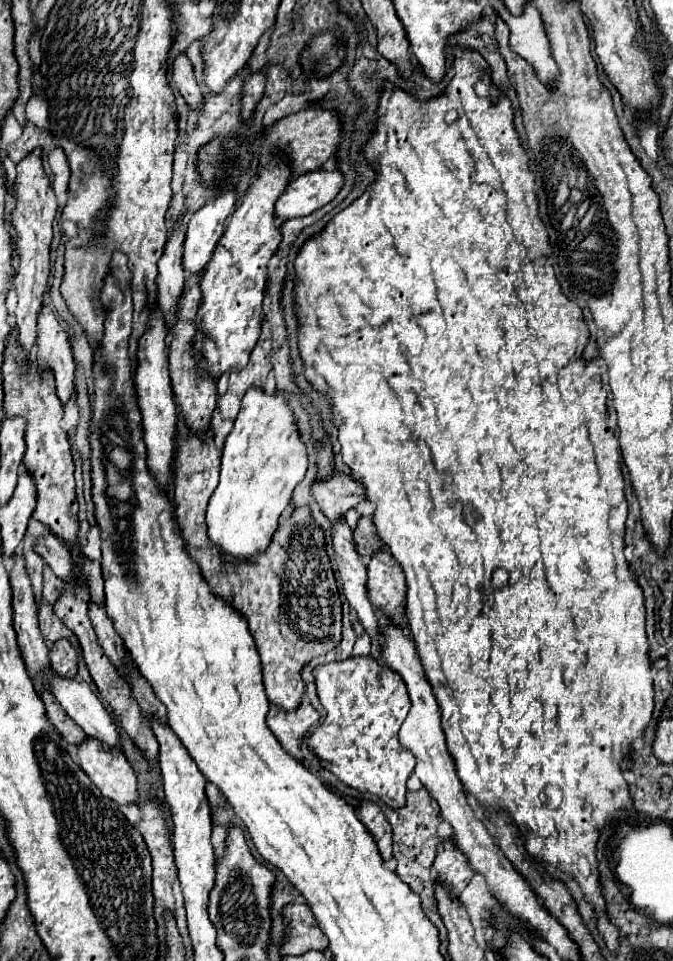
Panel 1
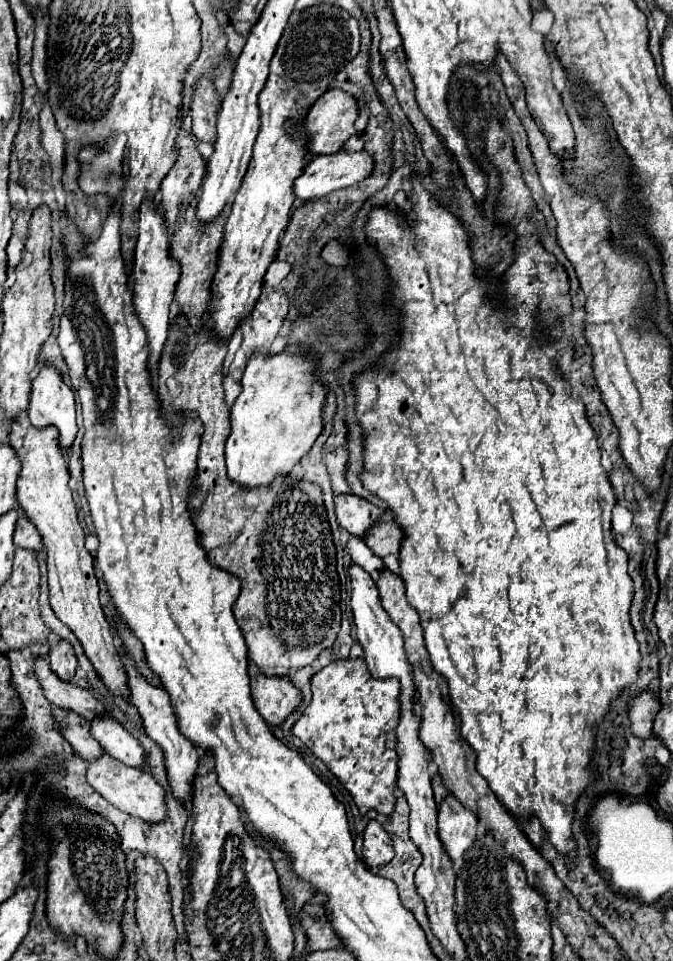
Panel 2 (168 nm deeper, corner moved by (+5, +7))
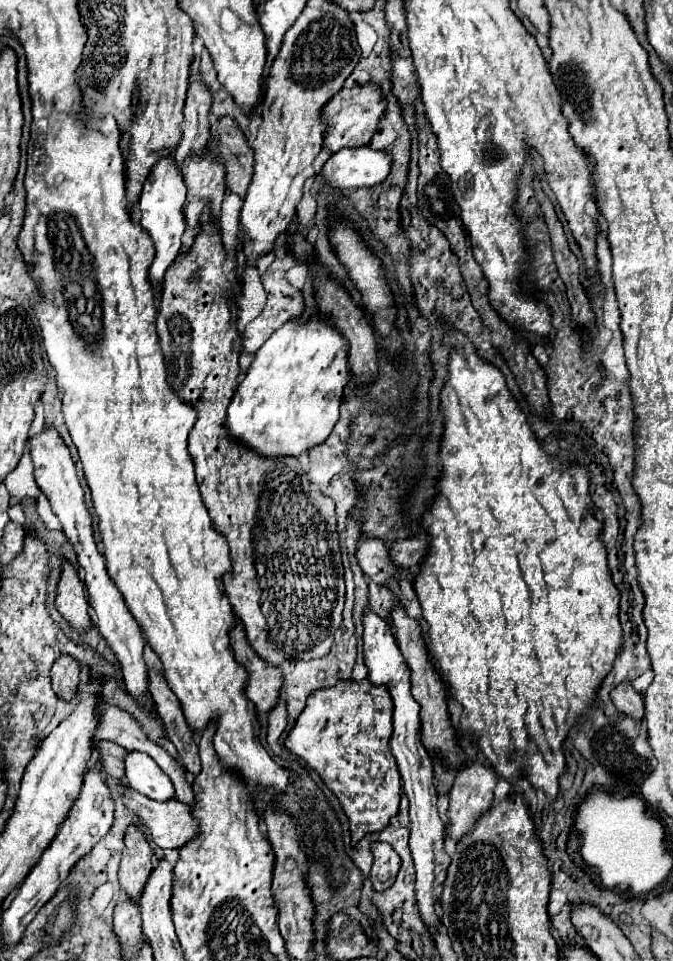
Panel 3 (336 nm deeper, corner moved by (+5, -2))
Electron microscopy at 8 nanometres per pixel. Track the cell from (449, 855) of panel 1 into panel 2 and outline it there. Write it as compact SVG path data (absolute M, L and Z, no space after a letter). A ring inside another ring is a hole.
M451 793L443 799L439 807L439 839L443 843L445 853L459 861L463 859L465 851L473 847L475 843L475 831L477 831L477 815L473 811L465 809Z

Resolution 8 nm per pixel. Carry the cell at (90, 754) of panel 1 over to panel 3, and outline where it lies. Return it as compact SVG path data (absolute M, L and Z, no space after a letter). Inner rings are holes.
M125 788L125 806L131 814L139 818L139 822L151 832L155 844L159 848L181 848L193 838L199 836L199 822L191 816L191 808L187 804L181 804L179 800L169 800L169 802L153 802L151 798L145 798L143 794L137 794L131 788Z

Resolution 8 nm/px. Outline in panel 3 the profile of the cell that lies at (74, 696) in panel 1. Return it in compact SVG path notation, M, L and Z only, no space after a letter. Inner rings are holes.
M127 752L125 766L127 766L125 778L133 790L137 790L157 802L167 802L169 798L175 798L173 782L153 762L153 758L149 758L149 754Z

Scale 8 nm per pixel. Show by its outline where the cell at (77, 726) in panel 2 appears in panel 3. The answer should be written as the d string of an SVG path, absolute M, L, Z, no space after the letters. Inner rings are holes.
M101 742L99 752L101 752L105 776L123 778L125 776L125 754L127 754L127 750L115 742Z

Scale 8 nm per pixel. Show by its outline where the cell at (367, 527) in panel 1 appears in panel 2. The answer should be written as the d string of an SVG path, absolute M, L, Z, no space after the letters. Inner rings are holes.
M377 521L371 529L365 531L365 543L377 557L387 557L389 553L399 553L403 533L399 525Z

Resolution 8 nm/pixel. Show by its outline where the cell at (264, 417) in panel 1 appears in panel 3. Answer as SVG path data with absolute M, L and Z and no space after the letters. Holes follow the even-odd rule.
M311 316L307 320L295 318L275 330L271 338L257 350L247 376L237 386L235 396L227 408L227 430L245 446L261 456L295 456L321 444L333 430L339 418L339 400L347 386L349 374L349 344L325 316Z

